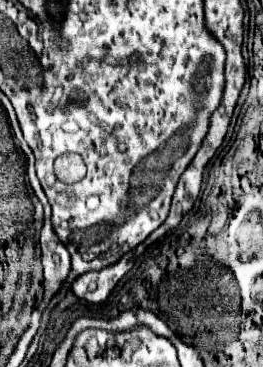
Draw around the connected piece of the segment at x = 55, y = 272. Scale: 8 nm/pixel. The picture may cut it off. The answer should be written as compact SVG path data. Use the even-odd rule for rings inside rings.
M44 222L40 234L42 248L42 266L44 266L44 288L60 290L70 274L70 254L60 242L58 234L52 228L52 222Z

